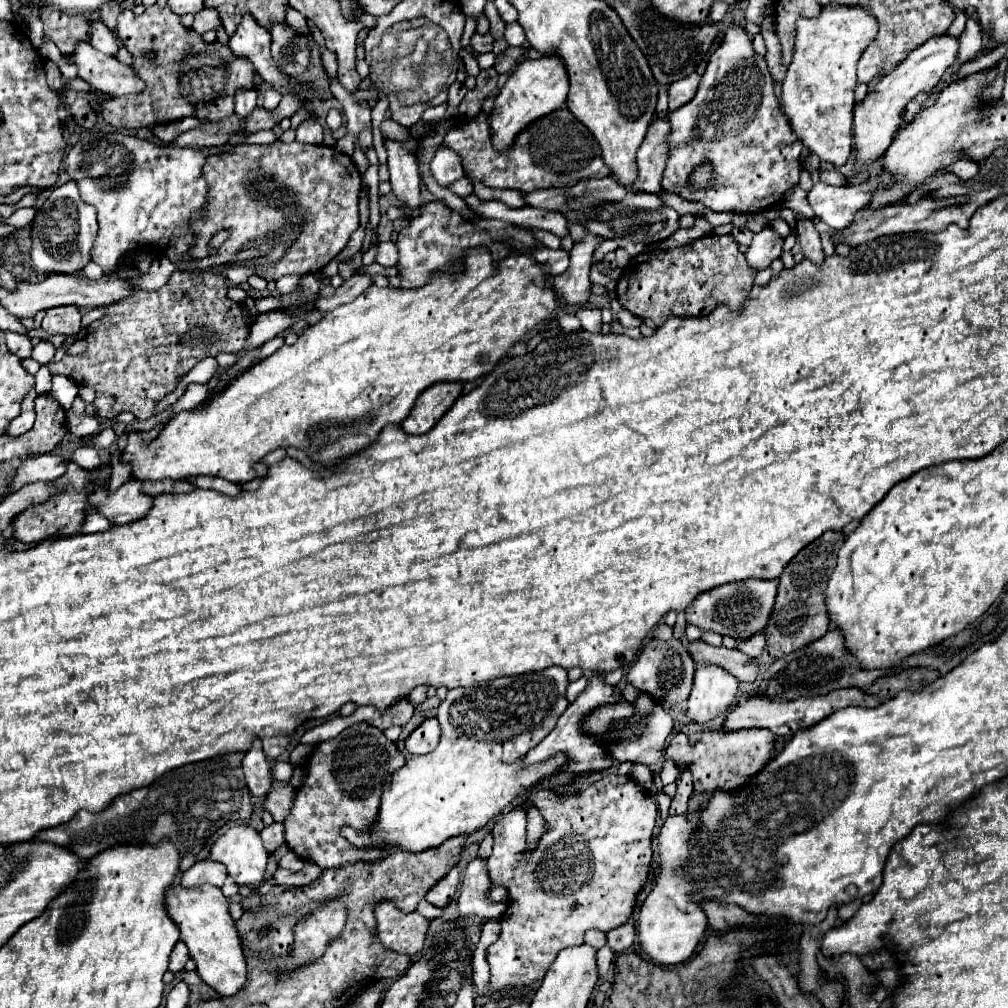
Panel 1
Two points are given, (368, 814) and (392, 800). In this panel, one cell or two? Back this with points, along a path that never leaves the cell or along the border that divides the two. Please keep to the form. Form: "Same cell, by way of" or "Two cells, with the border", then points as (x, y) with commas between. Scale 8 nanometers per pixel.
Two cells, with the border (344, 828), (350, 827), (358, 832), (365, 832), (376, 825), (382, 796), (384, 792), (390, 789), (394, 773)

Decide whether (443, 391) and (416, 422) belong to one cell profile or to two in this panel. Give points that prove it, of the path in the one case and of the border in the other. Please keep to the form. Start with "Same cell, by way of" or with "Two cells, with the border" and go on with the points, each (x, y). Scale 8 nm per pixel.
Same cell, by way of (430, 408)

